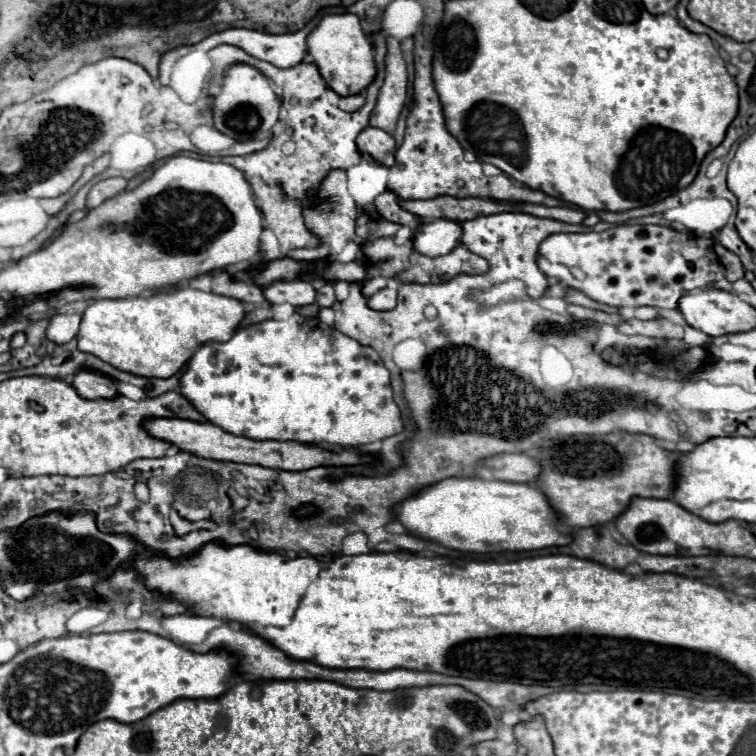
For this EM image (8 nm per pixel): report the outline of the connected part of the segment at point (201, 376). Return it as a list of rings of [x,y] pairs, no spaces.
[[[293,314],[289,320],[265,320],[259,324],[251,324],[245,326],[241,330],[237,330],[237,334],[229,340],[229,342],[211,342],[201,346],[195,356],[191,358],[191,362],[187,364],[185,374],[181,376],[181,394],[193,404],[193,408],[197,408],[211,424],[231,432],[231,434],[239,434],[239,436],[247,436],[253,440],[295,440],[295,442],[303,442],[303,444],[337,444],[337,446],[361,446],[361,444],[371,444],[371,442],[379,442],[385,440],[389,436],[395,436],[399,432],[403,432],[403,420],[401,420],[401,412],[393,400],[393,390],[391,390],[391,382],[389,382],[389,370],[385,368],[381,356],[369,348],[369,346],[361,346],[357,344],[357,340],[345,336],[343,332],[323,324],[319,318],[305,318],[301,314]]]

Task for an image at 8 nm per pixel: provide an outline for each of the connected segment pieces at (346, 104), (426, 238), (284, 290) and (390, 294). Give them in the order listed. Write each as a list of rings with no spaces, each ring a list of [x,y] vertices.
[[[363,94],[347,96],[347,98],[339,98],[339,108],[345,110],[345,112],[357,112],[363,104],[365,104],[365,96],[363,96]]]
[[[431,220],[421,224],[413,234],[413,246],[425,256],[449,254],[461,242],[463,230],[459,222],[453,220]]]
[[[291,280],[291,282],[275,282],[263,288],[265,298],[271,304],[291,304],[291,306],[309,306],[315,302],[315,288],[305,280]]]
[[[383,288],[379,290],[377,294],[373,294],[369,298],[369,308],[371,310],[377,310],[377,312],[389,312],[397,306],[397,290],[391,290],[391,288]]]

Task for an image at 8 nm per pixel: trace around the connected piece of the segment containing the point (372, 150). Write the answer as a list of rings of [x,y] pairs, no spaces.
[[[369,126],[357,136],[357,148],[361,154],[369,154],[375,162],[383,166],[395,164],[395,138],[379,128]]]

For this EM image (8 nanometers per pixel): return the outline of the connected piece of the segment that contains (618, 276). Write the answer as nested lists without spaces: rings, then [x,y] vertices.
[[[623,224],[603,232],[553,234],[539,246],[537,264],[549,278],[557,278],[589,298],[623,308],[655,306],[677,310],[679,300],[695,288],[713,288],[719,282],[733,284],[745,278],[739,256],[711,236],[677,232],[669,226]]]

